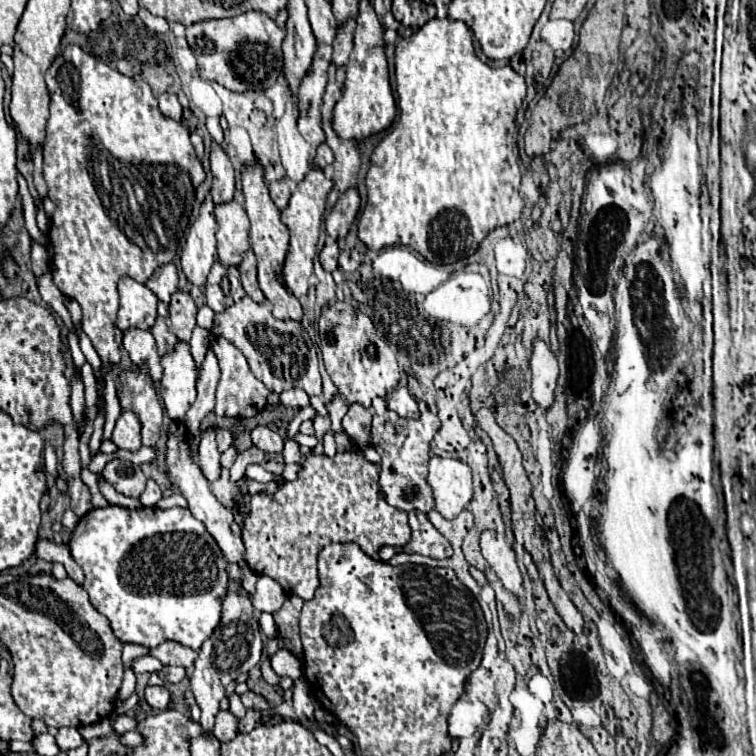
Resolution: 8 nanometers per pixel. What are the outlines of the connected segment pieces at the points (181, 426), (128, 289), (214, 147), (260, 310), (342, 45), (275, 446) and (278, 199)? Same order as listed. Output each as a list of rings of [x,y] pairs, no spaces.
[[[183,420],[171,422],[169,430],[167,430],[167,452],[165,452],[165,460],[167,460],[167,470],[171,476],[171,482],[181,490],[181,494],[187,498],[189,502],[189,510],[191,514],[201,520],[205,524],[205,528],[209,530],[209,534],[217,540],[223,556],[229,562],[239,562],[243,558],[243,542],[241,542],[241,526],[233,522],[233,514],[213,496],[211,486],[205,478],[205,474],[201,474],[201,468],[197,466],[195,454],[189,450],[189,440],[187,440],[187,426]]]
[[[125,276],[119,282],[119,312],[117,312],[117,328],[141,328],[149,330],[157,318],[157,296],[141,282]]]
[[[217,142],[211,144],[209,164],[211,164],[211,172],[213,172],[213,186],[211,186],[213,202],[223,204],[223,202],[233,200],[235,170],[233,170],[233,164],[231,164],[229,156],[225,154],[223,146],[219,146]]]
[[[243,296],[233,306],[215,314],[211,334],[233,342],[233,346],[237,346],[247,358],[247,362],[251,364],[255,378],[259,378],[273,392],[281,394],[287,388],[299,386],[309,396],[321,396],[317,352],[311,350],[309,346],[307,330],[301,326],[301,322],[295,322],[295,320],[285,322],[285,320],[273,318],[271,310],[273,310],[273,304],[269,300],[265,300],[263,304],[257,304],[249,296]]]
[[[347,20],[347,24],[337,32],[333,40],[333,64],[335,66],[345,66],[349,60],[349,52],[353,48],[353,28],[355,20]]]
[[[257,426],[251,432],[251,438],[253,438],[253,444],[263,452],[283,452],[283,438],[265,426]]]
[[[283,178],[283,180],[273,182],[273,184],[269,186],[271,198],[273,198],[273,202],[275,202],[275,206],[277,206],[279,210],[283,210],[283,208],[289,204],[289,198],[291,198],[291,194],[293,194],[295,188],[297,188],[297,184],[295,184],[291,178]]]

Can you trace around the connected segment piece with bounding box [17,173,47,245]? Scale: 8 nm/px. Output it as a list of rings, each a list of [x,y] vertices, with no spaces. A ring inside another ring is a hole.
[[[18,173],[17,182],[19,186],[19,195],[23,203],[23,216],[26,229],[32,238],[33,242],[45,245],[47,243],[46,237],[41,233],[36,222],[36,207],[33,198],[29,192],[27,182],[23,176]]]

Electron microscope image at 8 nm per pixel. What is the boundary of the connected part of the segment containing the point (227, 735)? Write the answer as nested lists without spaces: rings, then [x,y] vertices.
[[[223,710],[223,712],[217,714],[215,726],[209,732],[215,738],[219,738],[219,742],[229,742],[229,740],[233,740],[237,736],[237,724],[239,724],[239,720],[229,710]]]

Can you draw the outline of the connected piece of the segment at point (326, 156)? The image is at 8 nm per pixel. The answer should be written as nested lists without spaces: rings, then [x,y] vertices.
[[[321,144],[319,148],[317,148],[317,156],[315,156],[315,164],[317,166],[321,166],[321,168],[325,168],[325,166],[331,166],[333,164],[333,152],[331,152],[331,148],[327,146],[327,144]]]

